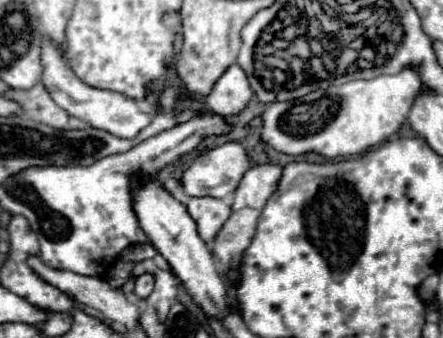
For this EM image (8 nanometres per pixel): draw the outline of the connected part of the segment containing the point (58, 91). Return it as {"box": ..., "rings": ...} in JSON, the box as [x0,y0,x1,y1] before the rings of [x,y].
{"box":[41,38,153,140],"rings":[[[43,38],[41,64],[43,64],[41,82],[47,88],[47,92],[51,94],[51,98],[63,110],[67,110],[71,116],[85,120],[89,126],[99,128],[99,130],[107,130],[109,134],[115,134],[117,138],[133,140],[153,120],[153,104],[151,102],[147,102],[147,100],[135,102],[131,98],[123,98],[123,94],[115,94],[111,90],[91,88],[85,82],[81,82],[75,76],[75,72],[67,66],[67,62],[63,62],[63,56],[59,54],[59,50],[55,48],[55,44],[49,38]]]}

